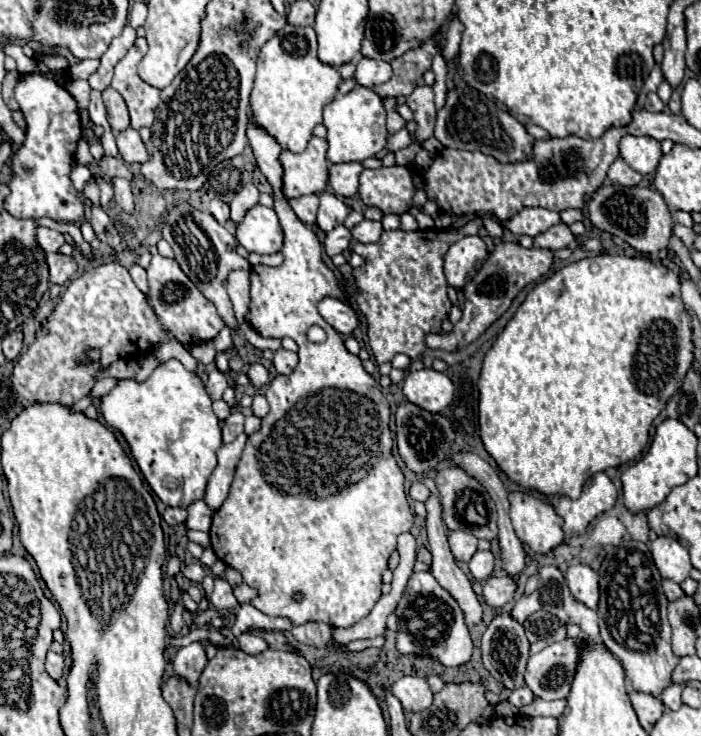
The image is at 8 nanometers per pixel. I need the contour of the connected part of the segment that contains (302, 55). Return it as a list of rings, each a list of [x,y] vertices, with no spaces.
[[[286,24],[270,38],[258,56],[256,80],[250,96],[250,112],[256,124],[264,126],[284,150],[302,152],[316,124],[322,122],[322,108],[332,102],[342,82],[336,66],[318,60],[318,42],[312,26]]]

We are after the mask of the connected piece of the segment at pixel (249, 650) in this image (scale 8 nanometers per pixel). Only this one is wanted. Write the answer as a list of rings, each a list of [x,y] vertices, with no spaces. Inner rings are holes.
[[[244,632],[238,640],[238,648],[250,656],[256,656],[256,654],[262,654],[264,650],[268,650],[268,644],[266,644],[266,640],[262,640],[250,632]]]

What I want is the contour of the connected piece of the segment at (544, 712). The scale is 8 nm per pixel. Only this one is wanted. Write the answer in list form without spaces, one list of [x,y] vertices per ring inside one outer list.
[[[534,698],[532,704],[520,708],[524,716],[554,716],[558,718],[566,708],[566,700],[556,700],[556,702],[546,702],[542,698]]]

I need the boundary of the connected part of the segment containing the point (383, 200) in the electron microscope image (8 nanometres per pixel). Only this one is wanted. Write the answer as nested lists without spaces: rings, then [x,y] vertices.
[[[382,166],[360,174],[362,202],[380,208],[384,214],[404,214],[416,194],[414,170],[410,166]]]

